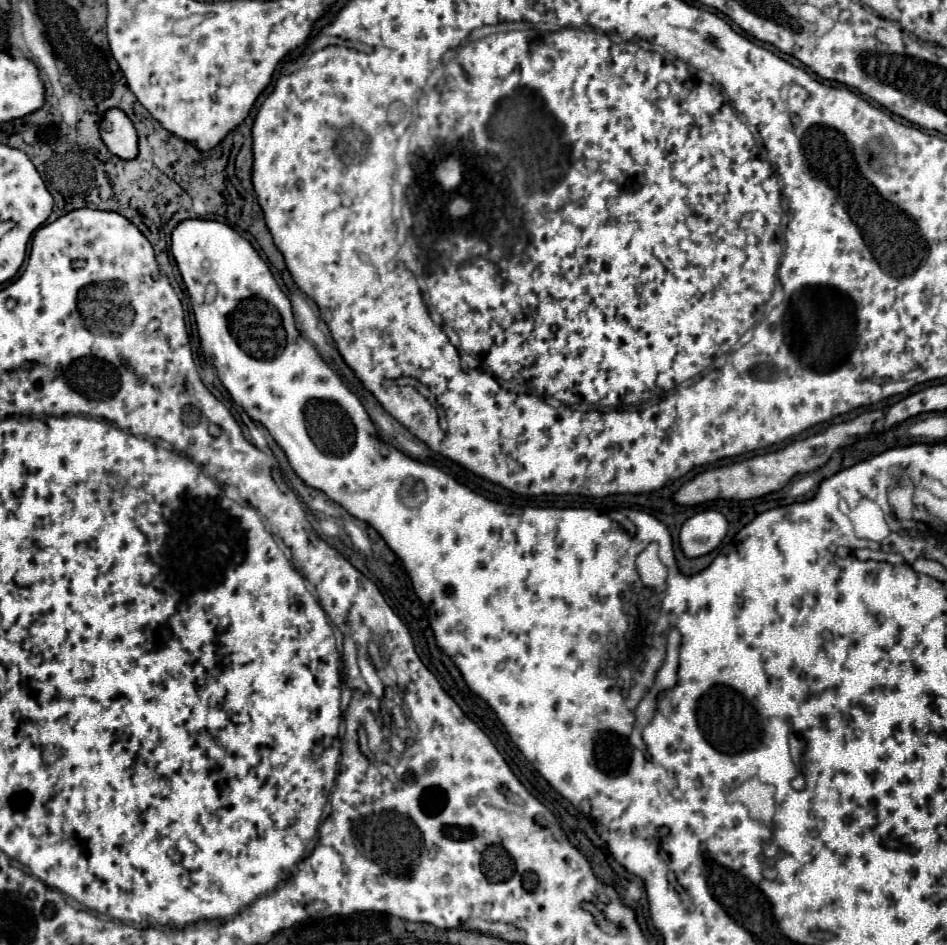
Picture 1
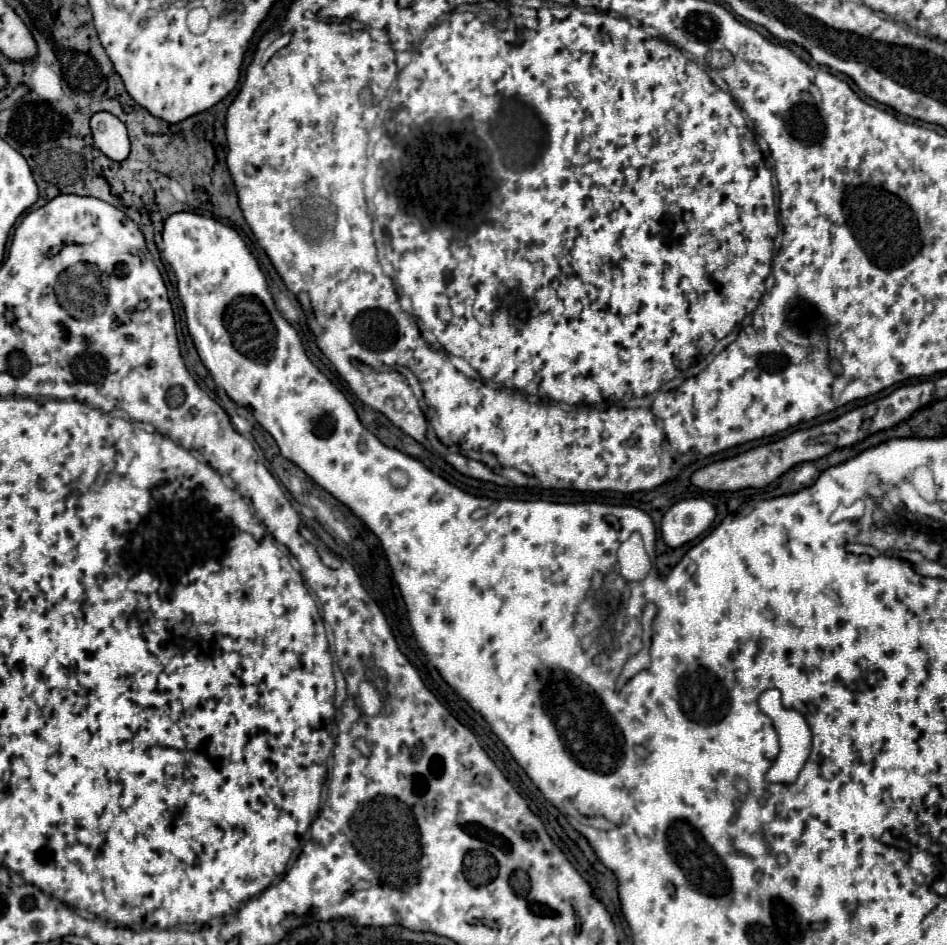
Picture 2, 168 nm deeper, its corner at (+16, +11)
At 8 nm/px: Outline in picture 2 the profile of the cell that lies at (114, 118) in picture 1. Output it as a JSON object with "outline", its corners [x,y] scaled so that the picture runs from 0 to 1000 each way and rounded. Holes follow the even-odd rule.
{"outline":[[[103,119],[95,127],[99,152],[101,157],[112,163],[116,169],[129,171],[137,163],[137,148],[133,133],[116,119]]]}

